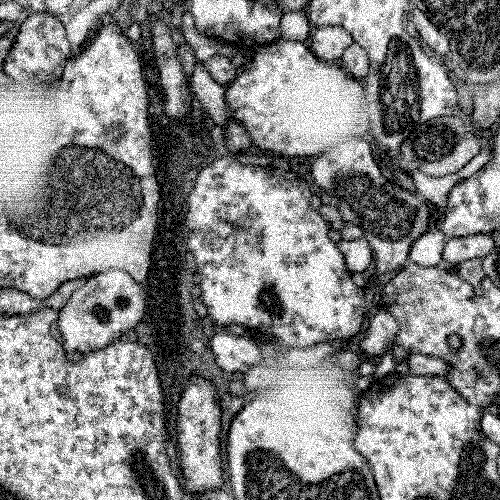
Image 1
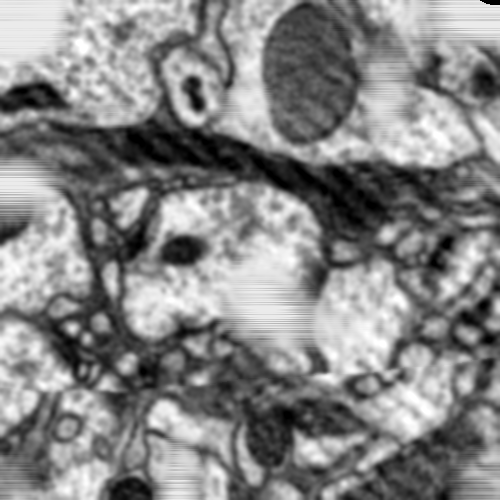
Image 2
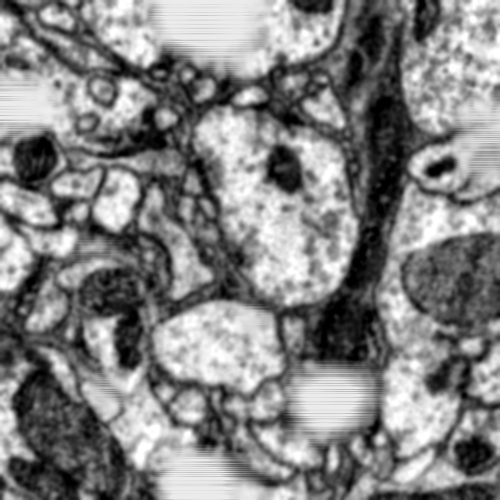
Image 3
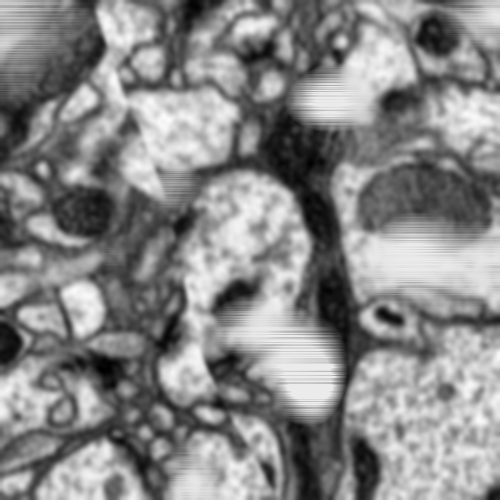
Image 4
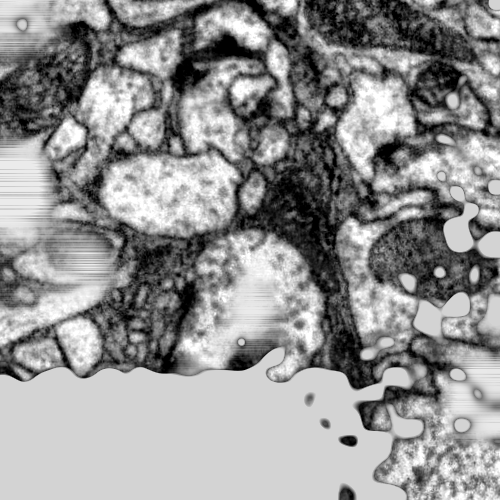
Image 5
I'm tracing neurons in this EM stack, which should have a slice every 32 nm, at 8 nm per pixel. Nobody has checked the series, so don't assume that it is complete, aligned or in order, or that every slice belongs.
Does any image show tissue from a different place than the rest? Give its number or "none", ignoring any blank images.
none

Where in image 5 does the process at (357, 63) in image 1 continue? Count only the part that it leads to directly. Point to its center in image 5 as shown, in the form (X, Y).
(125, 145)

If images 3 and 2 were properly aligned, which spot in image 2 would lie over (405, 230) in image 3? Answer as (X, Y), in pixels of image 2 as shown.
(256, 134)

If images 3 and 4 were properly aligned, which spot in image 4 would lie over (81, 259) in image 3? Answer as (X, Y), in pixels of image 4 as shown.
(50, 243)

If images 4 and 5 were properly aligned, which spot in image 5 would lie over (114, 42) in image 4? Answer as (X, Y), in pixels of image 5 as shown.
(112, 111)

